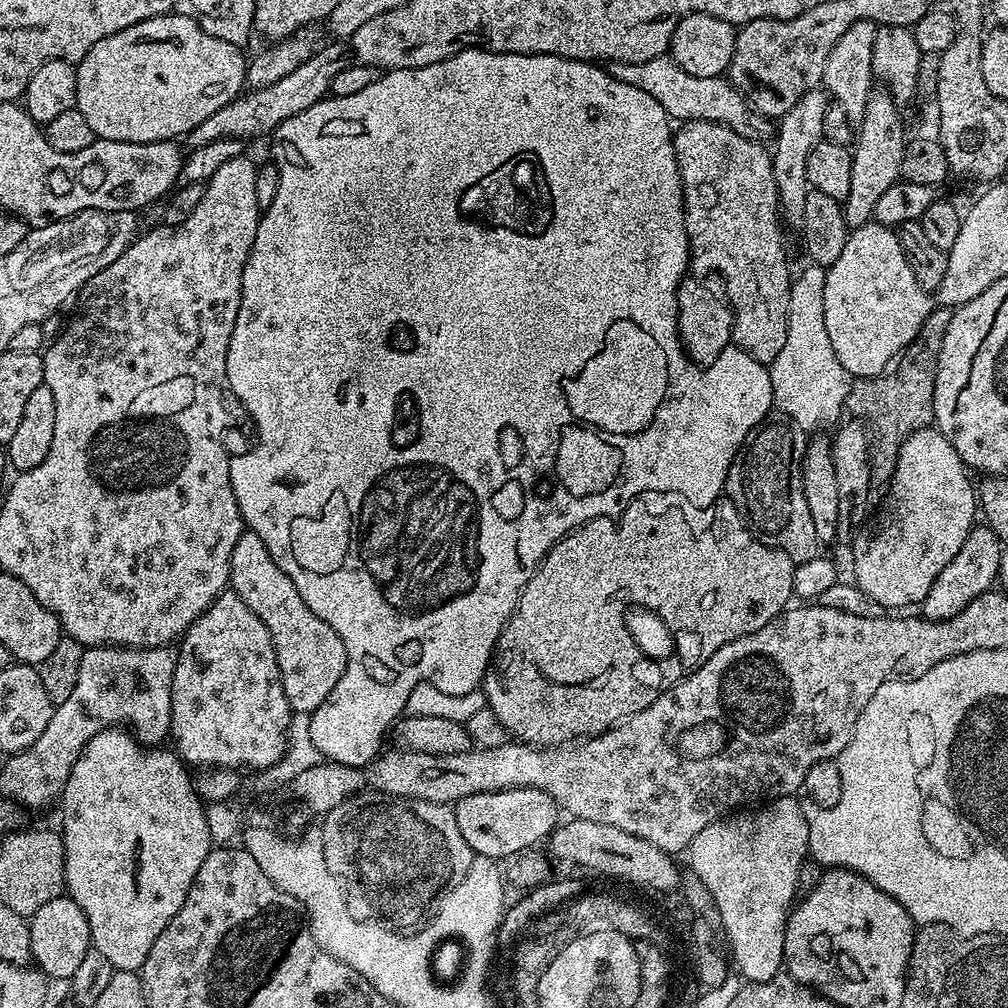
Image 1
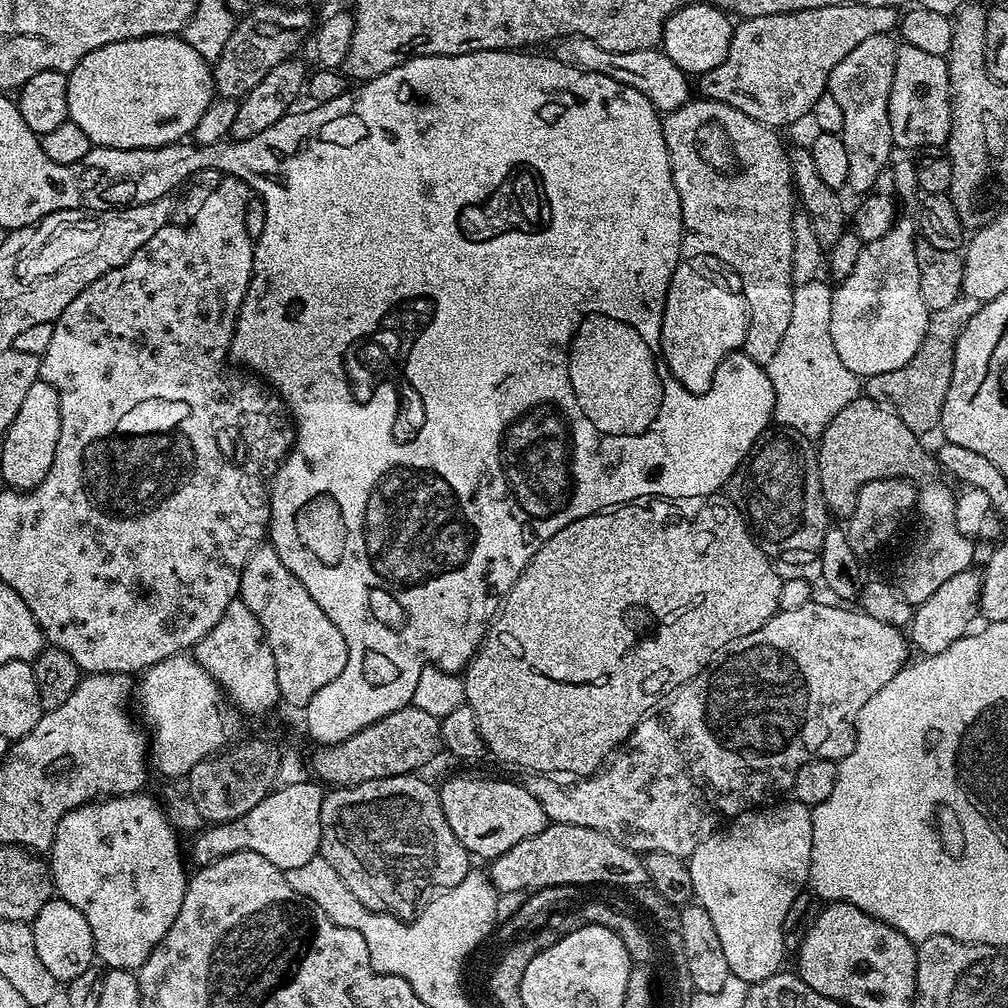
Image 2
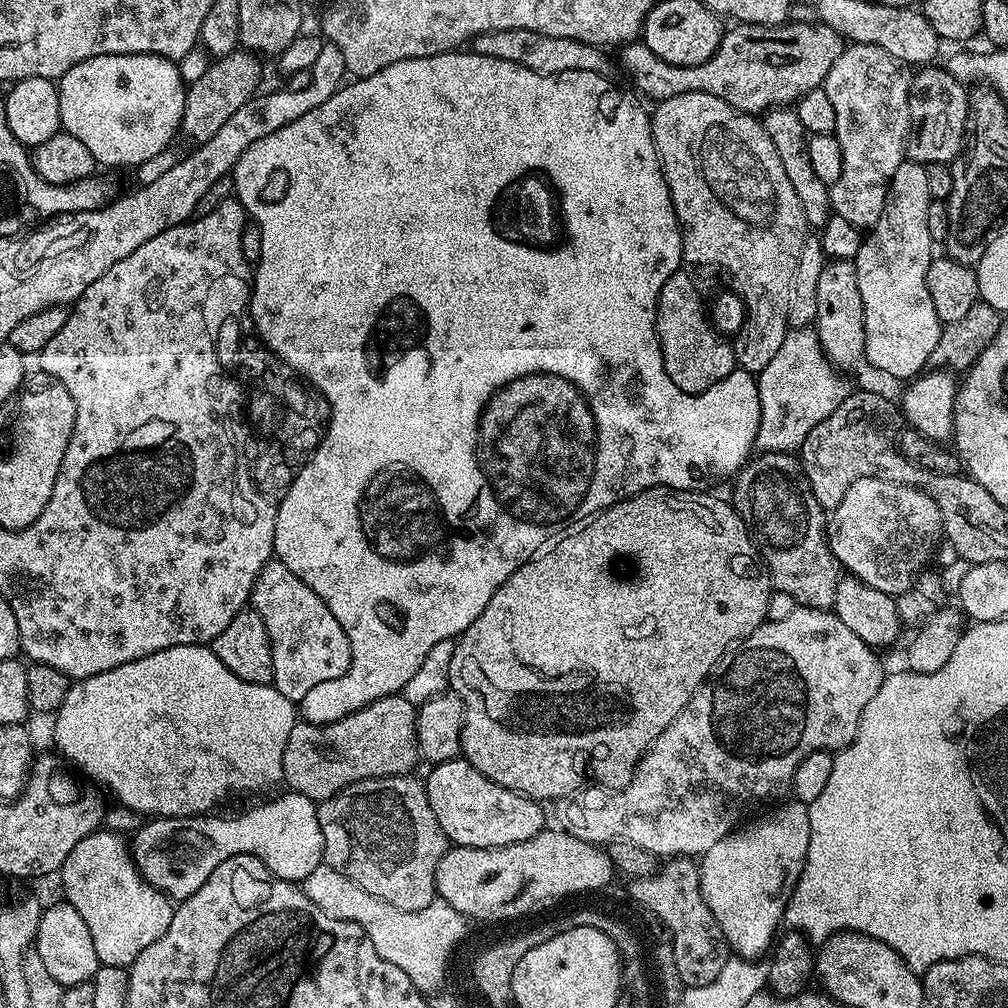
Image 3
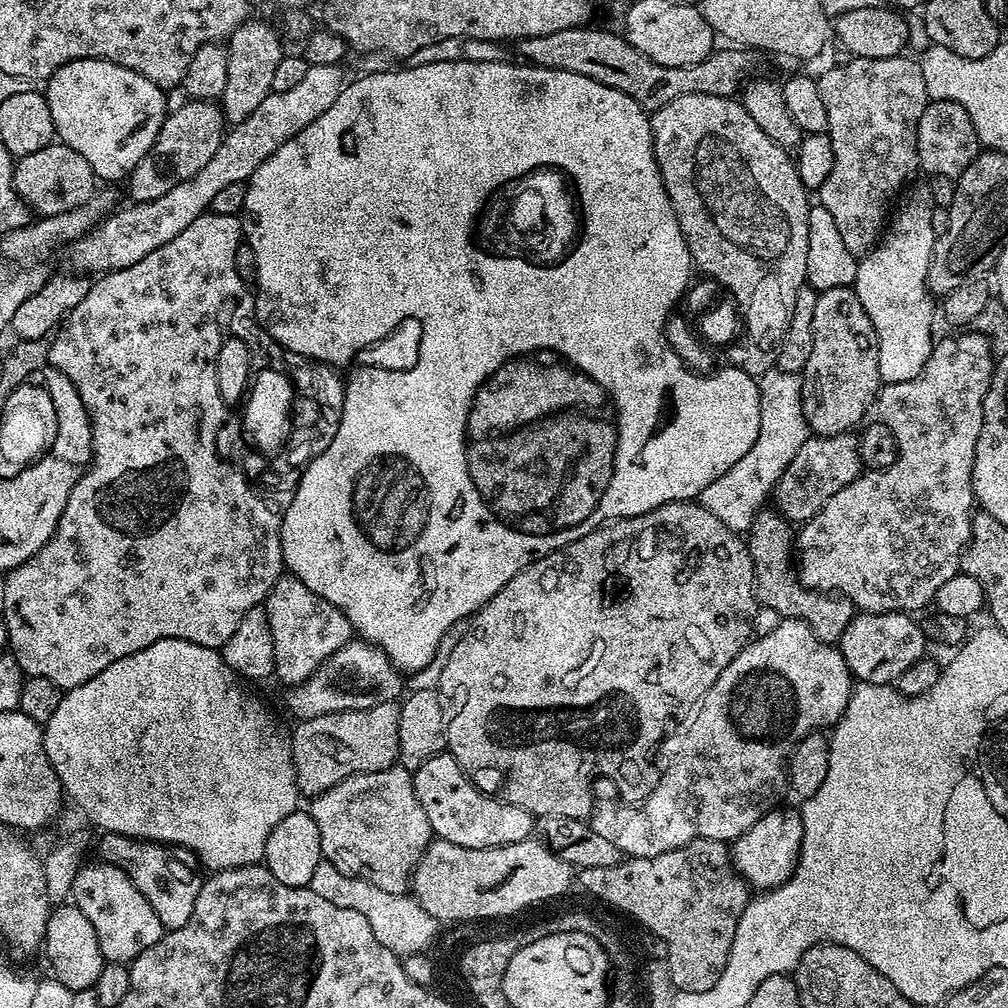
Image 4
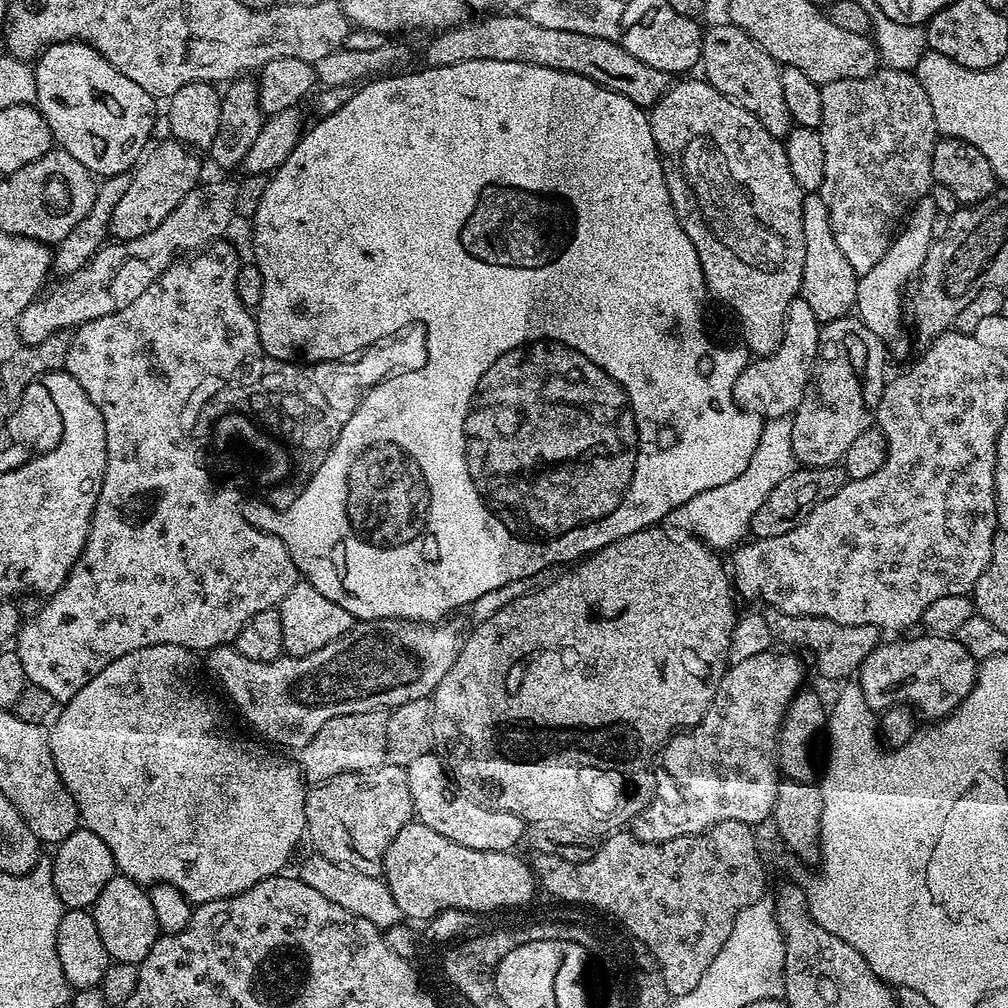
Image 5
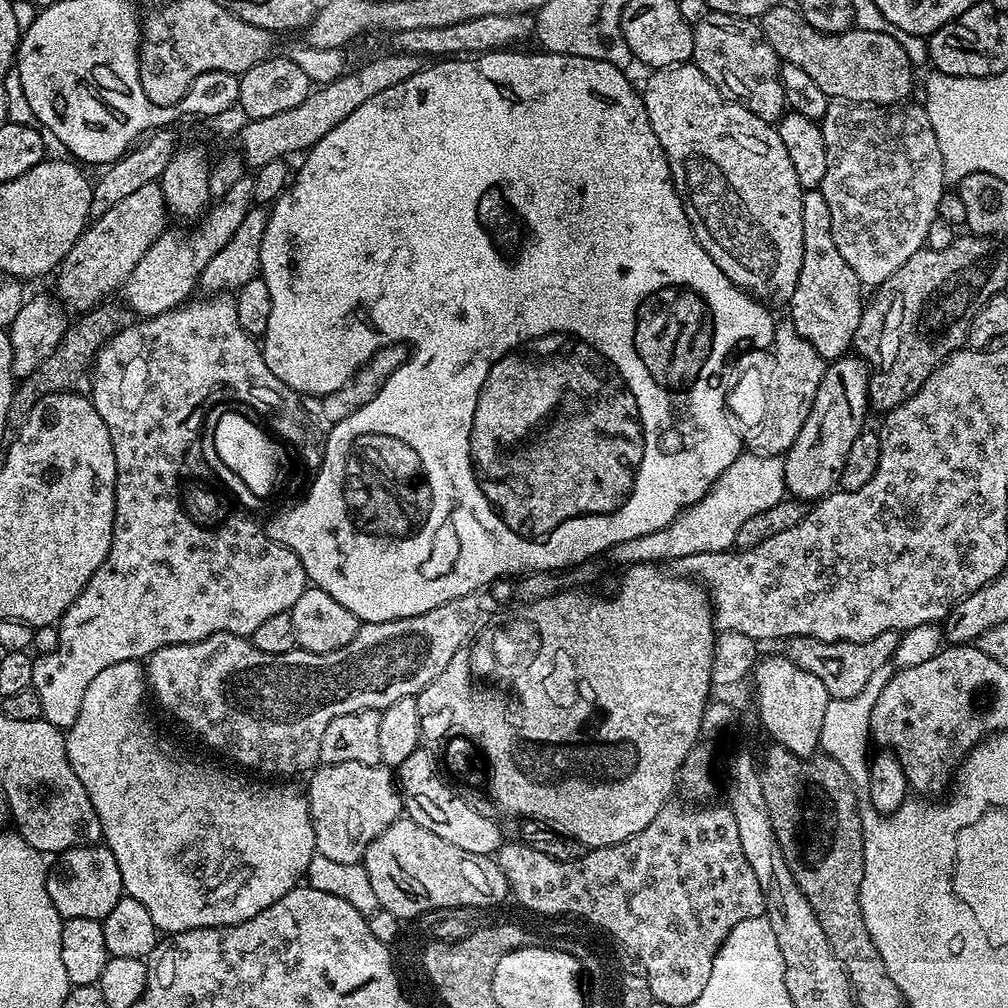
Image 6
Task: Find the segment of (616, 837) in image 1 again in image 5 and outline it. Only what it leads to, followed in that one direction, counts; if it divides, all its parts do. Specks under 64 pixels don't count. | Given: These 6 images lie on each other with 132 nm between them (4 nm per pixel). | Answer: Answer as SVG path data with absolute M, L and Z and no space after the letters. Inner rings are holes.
M419 822L407 824L398 830L398 838L390 842L384 855L384 871L382 879L388 884L390 894L394 894L394 902L398 902L401 917L409 921L427 922L436 918L440 912L461 908L462 911L488 913L497 905L502 910L514 910L514 902L521 906L527 905L527 900L538 892L538 881L532 865L527 859L511 852L483 852L470 850L466 846L458 846L458 842L450 842L443 834L430 830L430 826Z

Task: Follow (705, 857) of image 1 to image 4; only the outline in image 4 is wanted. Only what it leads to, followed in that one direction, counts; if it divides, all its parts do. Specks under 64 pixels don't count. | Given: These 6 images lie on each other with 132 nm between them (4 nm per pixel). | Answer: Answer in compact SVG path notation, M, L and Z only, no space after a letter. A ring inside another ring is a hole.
M777 806L767 812L746 834L731 841L732 867L753 889L767 890L785 884L794 874L802 846L802 818L794 807Z

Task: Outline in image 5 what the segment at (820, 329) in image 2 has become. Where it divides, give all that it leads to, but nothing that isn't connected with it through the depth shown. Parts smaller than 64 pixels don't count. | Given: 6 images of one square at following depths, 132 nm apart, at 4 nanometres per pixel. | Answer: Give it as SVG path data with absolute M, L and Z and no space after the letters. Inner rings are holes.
M765 419L764 429L758 438L758 450L754 450L750 466L746 466L738 478L733 478L723 486L714 486L714 490L702 490L702 494L694 494L690 502L678 506L666 517L667 527L677 528L672 530L680 534L691 534L695 539L703 540L710 548L735 549L749 535L758 506L766 502L770 490L774 490L774 486L778 486L778 482L782 482L782 478L789 476L796 467L791 419Z

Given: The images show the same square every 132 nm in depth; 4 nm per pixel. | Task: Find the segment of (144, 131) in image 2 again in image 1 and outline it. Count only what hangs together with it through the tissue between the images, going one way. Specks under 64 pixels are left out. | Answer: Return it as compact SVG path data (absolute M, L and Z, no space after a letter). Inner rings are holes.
M177 14L167 16L151 16L134 26L126 26L126 30L118 30L114 34L104 36L102 42L94 42L94 46L82 58L79 64L75 65L76 70L76 106L89 124L90 130L94 130L97 138L102 140L117 140L118 142L158 142L159 140L176 140L187 137L198 122L206 122L214 110L222 110L230 101L236 99L245 87L246 56L243 56L241 45L231 44L223 41L222 38L211 37L202 30L202 26L194 17L184 17Z

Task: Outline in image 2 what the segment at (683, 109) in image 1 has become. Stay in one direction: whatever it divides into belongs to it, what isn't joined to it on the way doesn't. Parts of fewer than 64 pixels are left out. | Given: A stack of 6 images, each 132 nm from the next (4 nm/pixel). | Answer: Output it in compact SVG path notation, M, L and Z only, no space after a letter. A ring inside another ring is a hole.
M562 36L551 45L550 52L558 62L581 68L590 74L602 74L606 78L614 78L614 82L622 82L622 86L630 86L638 90L638 94L645 96L661 114L678 110L678 106L688 103L690 99L689 73L674 66L674 62L670 62L670 58L659 47L615 52L614 50L602 50L598 42L590 42L590 38Z

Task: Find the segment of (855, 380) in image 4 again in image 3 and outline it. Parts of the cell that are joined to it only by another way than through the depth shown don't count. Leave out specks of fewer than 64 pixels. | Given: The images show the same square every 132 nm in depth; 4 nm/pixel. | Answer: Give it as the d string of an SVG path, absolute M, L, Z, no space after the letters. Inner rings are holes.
M829 259L822 266L822 274L818 274L818 310L814 331L833 368L845 370L864 360L866 330L862 294L858 291L858 274L852 260Z

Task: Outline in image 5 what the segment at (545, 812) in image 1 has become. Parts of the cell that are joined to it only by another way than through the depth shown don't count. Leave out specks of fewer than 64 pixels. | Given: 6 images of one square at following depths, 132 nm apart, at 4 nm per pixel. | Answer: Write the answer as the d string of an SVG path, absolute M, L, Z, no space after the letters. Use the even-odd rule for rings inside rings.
M435 751L414 758L407 770L415 819L430 826L430 830L450 838L450 842L458 842L458 846L466 846L470 850L511 852L517 847L516 843L520 844L525 839L525 820L518 818L518 814L503 812L495 806L487 808L486 805L471 800L466 793L459 792L446 771L444 761Z

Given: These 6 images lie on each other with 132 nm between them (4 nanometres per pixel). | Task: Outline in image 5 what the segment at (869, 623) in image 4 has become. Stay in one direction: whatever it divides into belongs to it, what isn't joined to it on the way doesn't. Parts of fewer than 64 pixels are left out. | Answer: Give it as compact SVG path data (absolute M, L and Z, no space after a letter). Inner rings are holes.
M923 634L913 640L888 640L876 645L876 649L865 658L858 673L860 685L858 691L873 710L885 710L896 704L911 704L921 717L932 716L933 721L939 722L950 715L955 708L970 694L976 684L978 661L954 638Z

